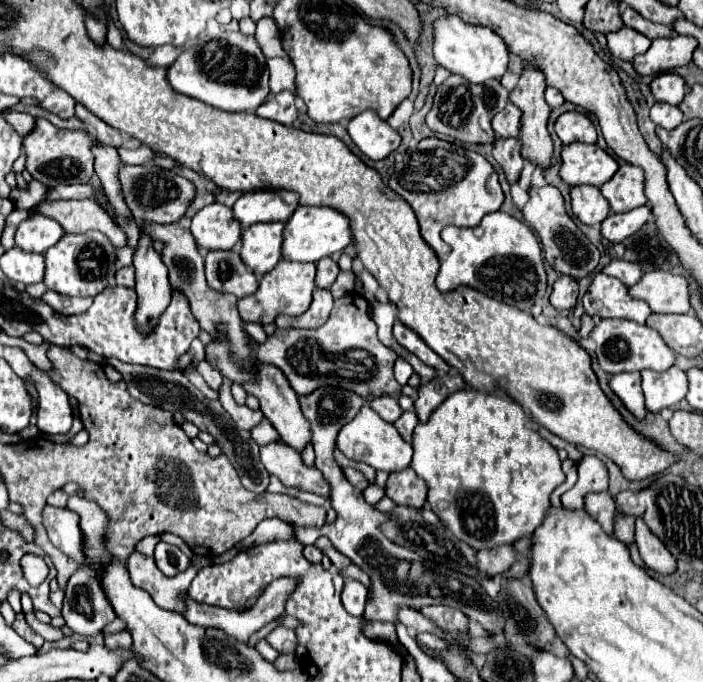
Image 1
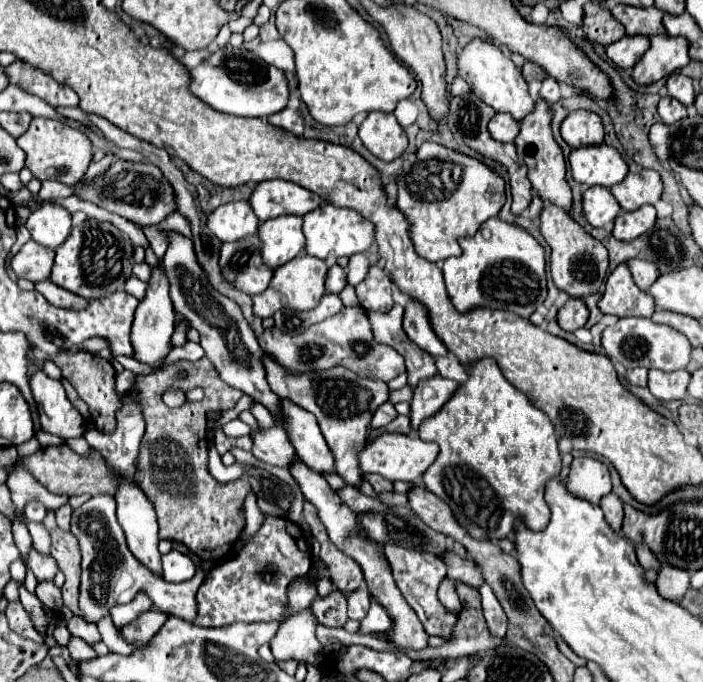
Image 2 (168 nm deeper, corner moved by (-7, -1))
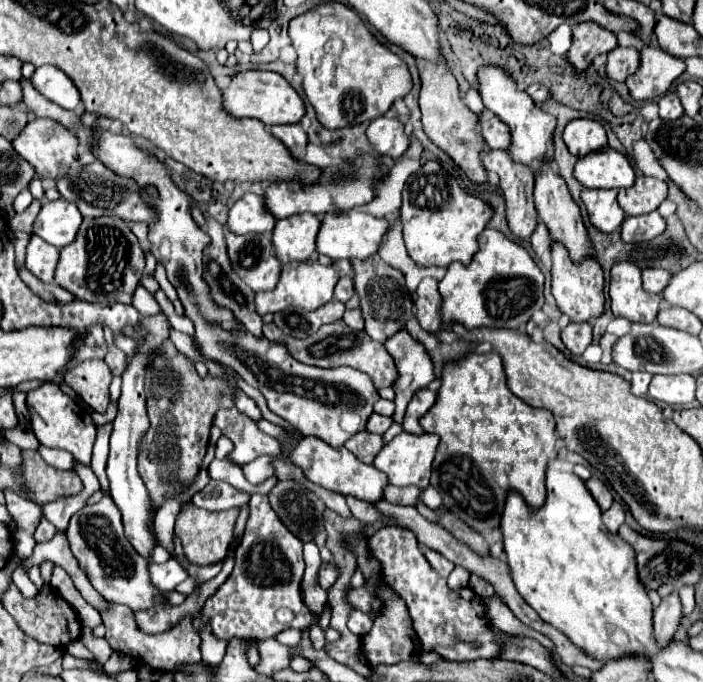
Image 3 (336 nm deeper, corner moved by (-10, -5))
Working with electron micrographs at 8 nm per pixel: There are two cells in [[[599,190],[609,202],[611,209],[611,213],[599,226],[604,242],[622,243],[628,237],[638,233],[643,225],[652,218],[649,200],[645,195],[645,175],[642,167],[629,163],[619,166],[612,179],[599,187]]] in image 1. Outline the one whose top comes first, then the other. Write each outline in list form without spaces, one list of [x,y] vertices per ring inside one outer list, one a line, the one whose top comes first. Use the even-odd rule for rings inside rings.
[[[625,163],[606,184],[599,187],[609,202],[611,213],[629,212],[649,203],[645,195],[645,175],[640,166]]]
[[[649,204],[633,208],[629,212],[609,213],[599,226],[601,236],[604,242],[622,243],[628,237],[638,233],[650,218],[652,215]]]

